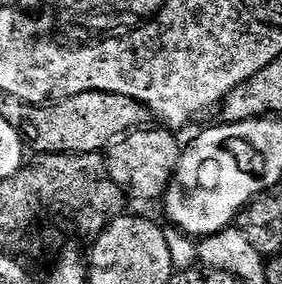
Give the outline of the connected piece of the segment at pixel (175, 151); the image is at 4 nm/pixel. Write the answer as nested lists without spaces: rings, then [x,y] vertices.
[[[146,126],[136,129],[116,141],[108,149],[107,167],[109,177],[119,187],[127,190],[130,197],[137,200],[157,200],[164,197],[169,183],[173,181],[175,170],[181,161],[182,141],[177,141],[172,131],[164,126]]]

